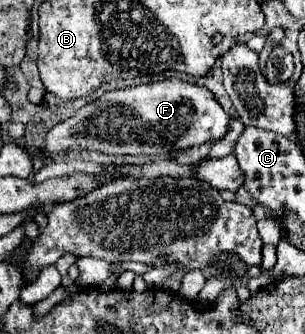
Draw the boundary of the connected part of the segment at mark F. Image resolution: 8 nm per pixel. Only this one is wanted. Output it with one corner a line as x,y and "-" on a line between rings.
172,77
102,93
72,119
50,129
44,155
70,149
90,149
108,155
168,155
206,141
218,141
228,131
230,117
208,89

